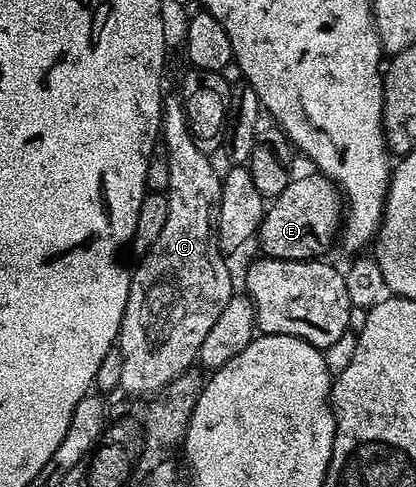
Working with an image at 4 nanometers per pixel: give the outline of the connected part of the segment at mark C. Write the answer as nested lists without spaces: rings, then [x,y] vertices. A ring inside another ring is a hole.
[[[177,92],[165,94],[162,103],[161,144],[165,145],[168,155],[168,220],[160,230],[156,243],[141,258],[138,266],[133,266],[130,274],[128,303],[124,307],[124,319],[118,332],[116,351],[122,357],[120,379],[121,392],[131,393],[134,399],[149,399],[161,393],[172,379],[179,377],[198,361],[198,352],[204,343],[204,335],[212,331],[212,323],[220,319],[220,311],[228,307],[228,299],[236,295],[234,281],[230,278],[227,258],[218,248],[218,212],[222,179],[219,170],[214,170],[211,158],[196,143],[190,134],[190,124],[186,122],[186,106]]]

